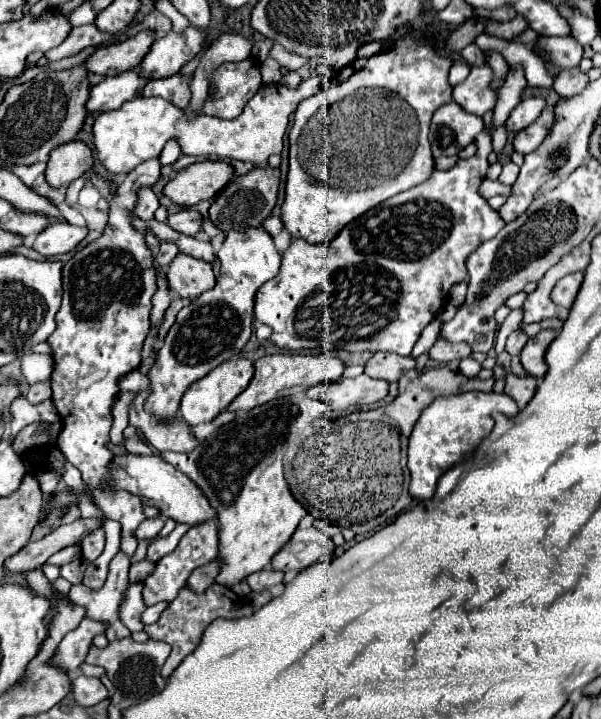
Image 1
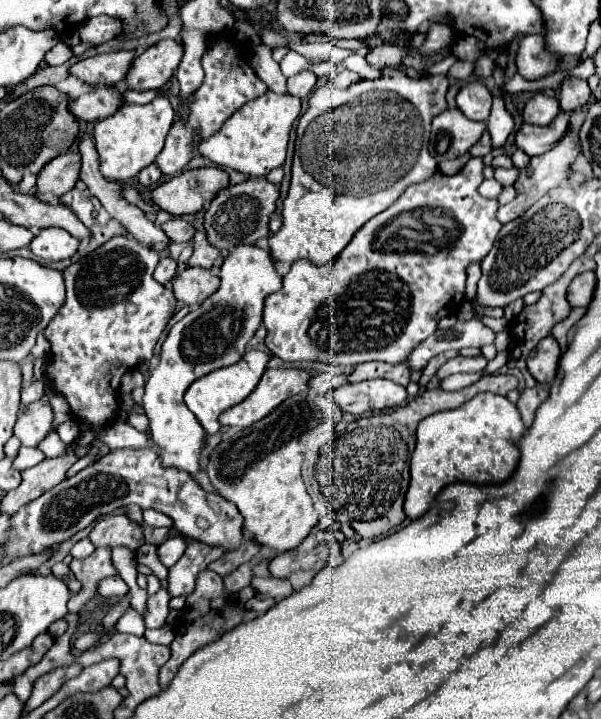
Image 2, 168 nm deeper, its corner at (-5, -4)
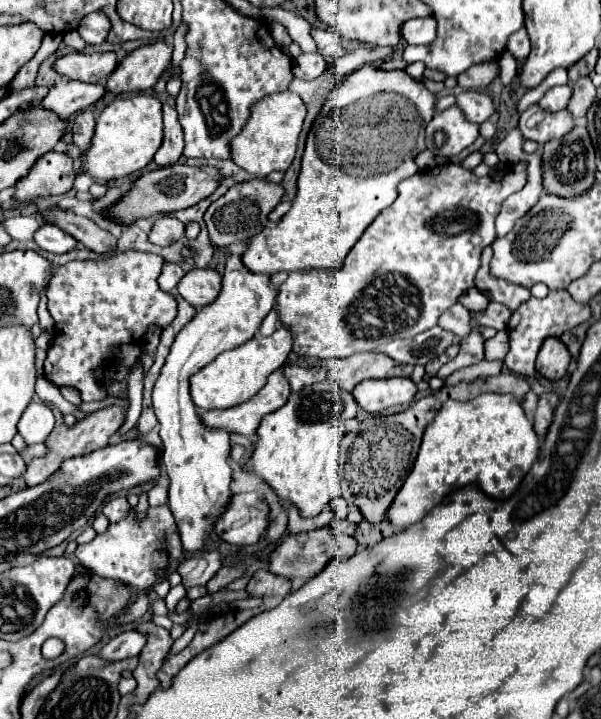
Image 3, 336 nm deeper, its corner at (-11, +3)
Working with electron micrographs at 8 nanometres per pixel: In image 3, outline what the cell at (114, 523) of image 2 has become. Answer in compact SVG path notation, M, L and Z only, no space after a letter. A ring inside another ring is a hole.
M112 497L110 501L106 501L106 503L104 503L102 513L110 519L110 523L114 523L114 521L124 519L124 517L126 517L126 513L128 513L128 509L130 509L130 505L128 505L126 497Z

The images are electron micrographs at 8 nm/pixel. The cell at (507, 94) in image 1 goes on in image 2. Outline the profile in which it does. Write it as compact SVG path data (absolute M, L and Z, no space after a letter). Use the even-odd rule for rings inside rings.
M532 34L520 42L516 66L518 74L524 80L540 80L544 76L550 76L558 70L558 64L560 56L550 56L550 52L546 52L544 36Z

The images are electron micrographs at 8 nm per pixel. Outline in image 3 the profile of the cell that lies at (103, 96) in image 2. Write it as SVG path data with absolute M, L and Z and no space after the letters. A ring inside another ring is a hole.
M62 79L50 87L48 95L40 103L42 107L54 111L60 119L68 119L70 115L94 105L104 93L106 89L102 85Z

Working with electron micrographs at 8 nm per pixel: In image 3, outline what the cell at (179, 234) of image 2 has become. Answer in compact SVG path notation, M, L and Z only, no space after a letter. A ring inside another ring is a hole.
M164 215L164 217L156 217L156 221L148 233L148 241L154 245L160 245L160 247L166 247L166 245L176 243L182 235L184 235L184 223L180 223L174 217Z

